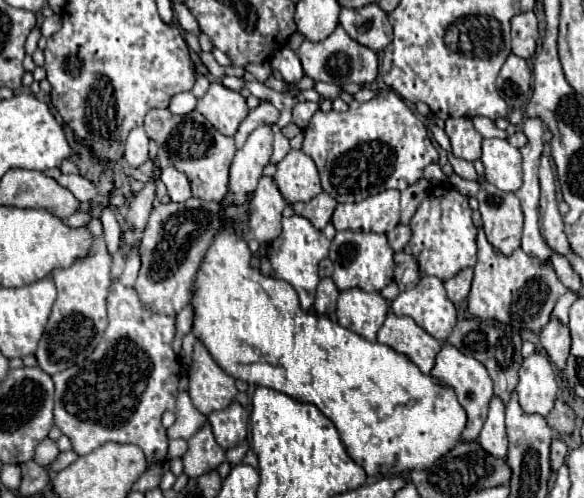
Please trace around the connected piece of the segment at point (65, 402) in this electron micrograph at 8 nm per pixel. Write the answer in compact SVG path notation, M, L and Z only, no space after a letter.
M116 279L108 295L108 329L94 353L78 365L72 365L52 375L56 387L54 423L70 437L72 449L78 455L86 455L104 443L132 443L138 445L148 457L150 465L162 463L168 453L168 437L160 419L164 411L174 411L180 379L180 359L172 349L176 335L176 315L160 315L140 301L134 287L124 287Z

